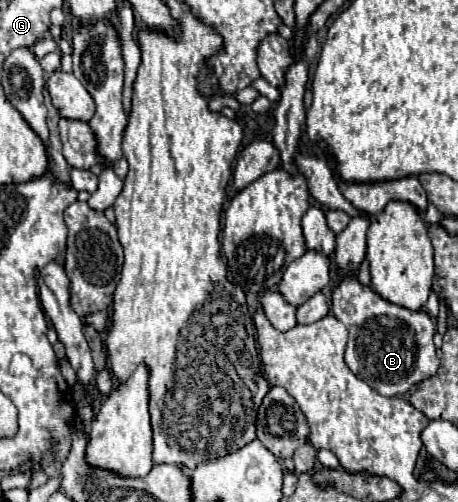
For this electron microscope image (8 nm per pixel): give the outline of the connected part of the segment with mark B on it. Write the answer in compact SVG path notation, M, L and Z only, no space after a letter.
M346 277L336 287L336 299L332 293L332 315L340 319L348 329L348 345L346 345L346 365L360 379L370 379L368 383L376 393L384 397L402 397L420 381L432 377L440 365L436 357L436 349L432 343L434 323L426 311L410 311L406 307L398 307L382 297L378 297L370 287L362 287L356 277Z

